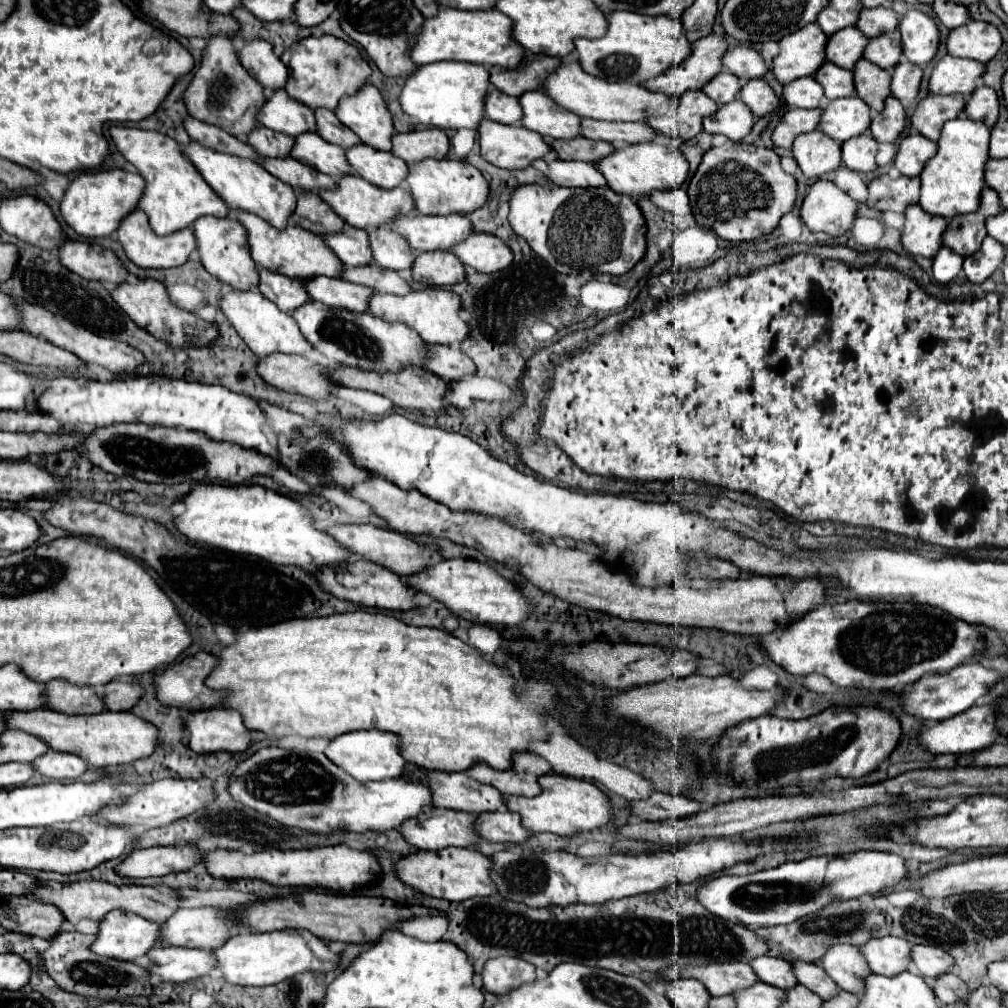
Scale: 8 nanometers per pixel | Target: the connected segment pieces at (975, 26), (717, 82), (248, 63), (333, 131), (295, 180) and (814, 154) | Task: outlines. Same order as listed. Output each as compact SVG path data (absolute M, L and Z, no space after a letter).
M969 21L967 25L961 25L959 29L949 31L945 47L947 47L947 53L953 57L987 63L989 59L995 57L1001 43L1003 43L1001 33L991 23Z
M721 71L717 77L713 77L709 83L705 83L703 93L709 95L713 101L717 101L717 105L721 107L721 105L733 101L739 95L739 89L741 89L739 79L727 71Z
M263 39L245 41L245 45L237 51L241 65L257 79L263 89L275 91L285 85L289 69L281 63L281 59L273 53L271 45Z
M315 109L315 123L317 123L315 133L319 133L319 137L323 137L329 143L335 143L343 149L349 149L351 145L359 143L359 139L353 135L353 131L347 129L345 125L341 125L337 121L335 113L329 109Z
M259 157L257 163L261 163L261 167L265 167L271 175L275 175L283 183L291 185L293 189L319 191L319 189L333 189L335 187L333 177L329 177L309 165L303 165L291 157L281 157L281 159Z
M821 131L805 133L793 141L793 157L807 179L821 177L841 165L841 143Z

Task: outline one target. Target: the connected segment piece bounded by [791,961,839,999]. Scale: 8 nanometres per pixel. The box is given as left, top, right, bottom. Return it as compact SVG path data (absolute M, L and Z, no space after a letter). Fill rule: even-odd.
M797 961L791 965L793 965L793 973L797 977L797 983L805 985L813 993L817 993L821 999L829 999L829 997L833 997L833 993L839 991L839 987L833 983L833 979L819 965L807 963L807 961Z

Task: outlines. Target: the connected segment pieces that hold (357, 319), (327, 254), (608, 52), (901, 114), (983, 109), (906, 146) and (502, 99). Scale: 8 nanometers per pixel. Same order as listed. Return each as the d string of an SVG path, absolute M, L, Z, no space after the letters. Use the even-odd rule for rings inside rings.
M309 301L293 311L303 337L321 351L329 363L345 363L359 369L397 371L403 365L421 365L425 359L421 337L403 323L387 323L371 313L353 313Z
M231 211L231 213L247 229L249 251L257 265L271 269L275 273L287 275L287 277L295 277L295 279L313 279L317 275L339 277L343 263L335 257L333 251L327 249L327 245L323 243L323 239L319 235L309 233L307 229L301 229L297 225L287 225L285 229L275 229L261 217L251 215L247 211Z
M613 11L607 15L607 23L609 27L603 37L575 39L579 65L585 69L585 73L591 73L595 77L609 81L641 83L681 63L691 53L691 45L685 39L681 23L671 17L651 17L631 11Z
M889 97L885 99L885 109L873 117L869 135L873 135L877 143L893 143L897 135L903 131L903 127L905 127L905 109L895 97Z
M985 85L977 87L971 93L963 113L965 113L967 119L983 121L983 123L987 123L987 127L993 127L997 117L999 117L999 99L997 99L997 93L991 87L985 87Z
M907 135L899 143L893 167L905 177L919 177L925 163L933 157L937 145L921 135Z
M493 85L489 87L487 95L485 95L485 115L491 121L497 123L505 123L505 125L517 125L521 121L521 105L517 97L509 97L497 89L493 89Z

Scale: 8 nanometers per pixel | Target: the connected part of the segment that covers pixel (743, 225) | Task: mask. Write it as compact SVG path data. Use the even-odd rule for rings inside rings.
M727 141L703 155L687 185L687 193L693 217L701 227L715 231L727 241L751 241L771 233L779 219L791 211L797 197L797 183L793 175L781 169L779 155L773 149Z

